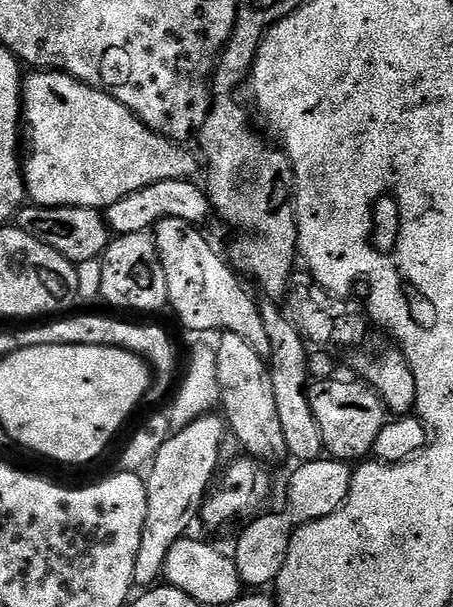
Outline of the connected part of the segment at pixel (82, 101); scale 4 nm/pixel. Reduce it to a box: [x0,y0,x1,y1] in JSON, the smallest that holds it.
[21,70,201,211]

